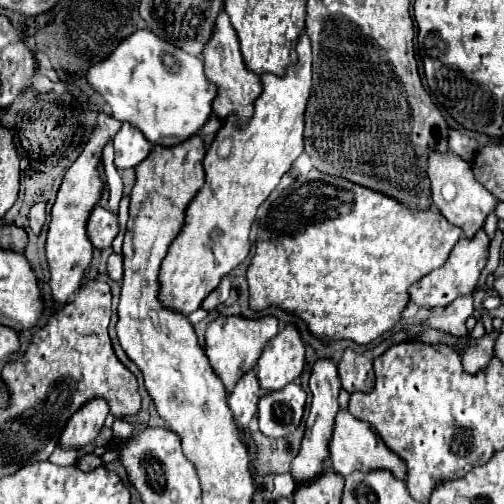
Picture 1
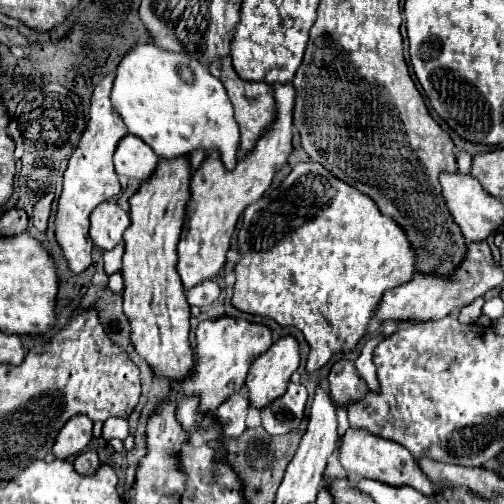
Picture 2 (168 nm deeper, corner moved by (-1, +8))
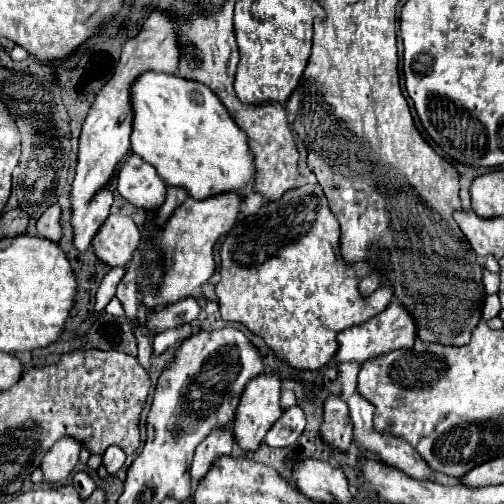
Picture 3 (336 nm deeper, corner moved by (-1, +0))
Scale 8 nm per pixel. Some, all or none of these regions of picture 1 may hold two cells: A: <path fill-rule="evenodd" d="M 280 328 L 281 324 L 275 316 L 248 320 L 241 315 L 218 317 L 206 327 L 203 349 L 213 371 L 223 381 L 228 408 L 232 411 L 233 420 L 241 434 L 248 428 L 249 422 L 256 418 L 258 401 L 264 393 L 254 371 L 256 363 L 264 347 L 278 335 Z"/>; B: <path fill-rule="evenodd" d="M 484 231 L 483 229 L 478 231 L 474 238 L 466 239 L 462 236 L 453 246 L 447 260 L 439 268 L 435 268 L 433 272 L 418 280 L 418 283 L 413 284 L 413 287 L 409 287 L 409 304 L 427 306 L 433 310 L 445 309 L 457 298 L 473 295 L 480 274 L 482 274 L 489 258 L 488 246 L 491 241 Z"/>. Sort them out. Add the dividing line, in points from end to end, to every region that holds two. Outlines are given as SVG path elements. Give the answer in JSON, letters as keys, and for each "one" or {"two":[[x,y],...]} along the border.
{"A":{"two":[[253,370],[245,373],[228,393]]},"B":"one"}

